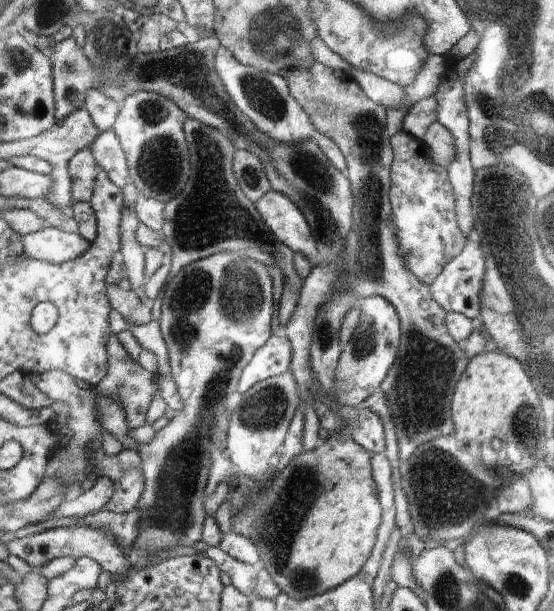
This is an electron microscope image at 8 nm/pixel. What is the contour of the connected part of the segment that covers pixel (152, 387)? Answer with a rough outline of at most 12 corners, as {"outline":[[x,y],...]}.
{"outline":[[123,341],[108,342],[109,374],[99,393],[118,398],[129,428],[145,425],[158,375],[129,356]]}

